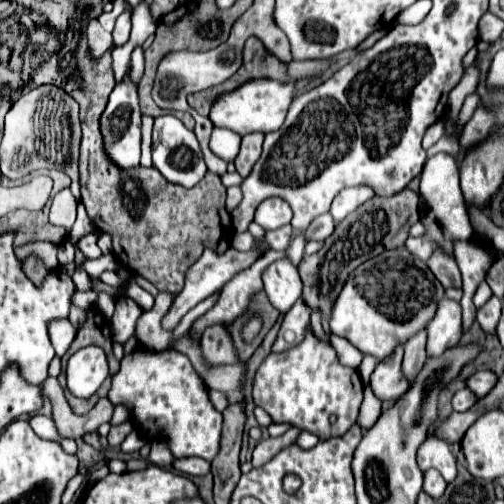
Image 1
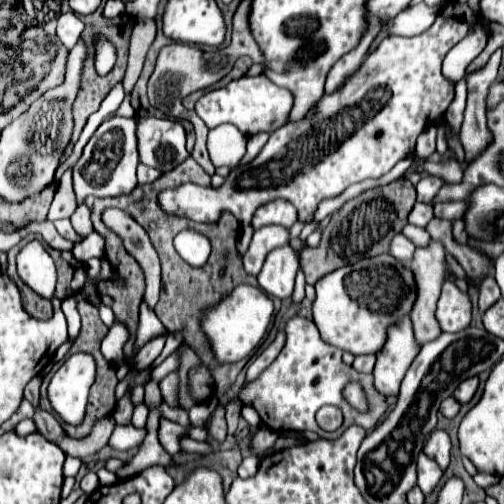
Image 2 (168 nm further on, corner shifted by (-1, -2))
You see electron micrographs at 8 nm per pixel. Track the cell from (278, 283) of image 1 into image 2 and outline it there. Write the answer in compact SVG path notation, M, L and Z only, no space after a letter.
M289 245L281 249L273 249L267 255L265 265L261 269L259 285L271 297L279 297L279 299L291 297L297 269L299 269L299 259Z

